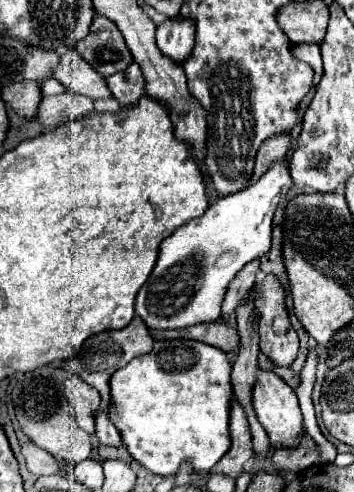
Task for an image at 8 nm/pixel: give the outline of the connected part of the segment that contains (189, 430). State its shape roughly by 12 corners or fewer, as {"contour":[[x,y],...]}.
{"contour":[[156,340],[110,380],[108,418],[160,476],[230,448],[232,360]]}

